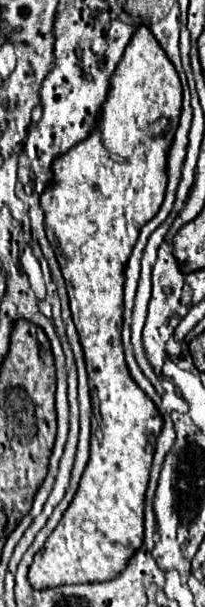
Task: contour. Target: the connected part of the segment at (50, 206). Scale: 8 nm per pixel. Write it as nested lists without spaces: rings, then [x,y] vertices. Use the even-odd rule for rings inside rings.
[[[139,25],[133,33],[115,73],[109,81],[109,93],[101,105],[95,129],[87,139],[59,155],[51,163],[51,185],[41,193],[41,209],[45,213],[47,239],[61,265],[63,279],[71,301],[72,319],[81,337],[89,389],[91,389],[91,451],[89,463],[79,481],[79,489],[63,513],[63,519],[35,555],[29,567],[29,583],[35,589],[49,589],[71,583],[93,583],[117,577],[131,555],[143,541],[143,503],[153,461],[157,433],[163,419],[153,401],[131,379],[123,357],[121,325],[123,325],[123,281],[127,259],[137,241],[139,229],[159,211],[167,187],[167,151],[173,143],[181,115],[181,81],[179,75],[157,43],[147,25]],[[111,157],[123,157],[123,163]]]

